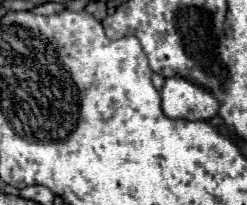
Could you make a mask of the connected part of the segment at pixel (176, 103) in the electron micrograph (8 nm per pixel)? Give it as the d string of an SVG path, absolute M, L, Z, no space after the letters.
M181 76L165 80L161 100L165 116L185 116L185 120L211 120L219 112L219 102L209 90Z

